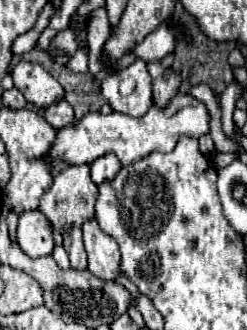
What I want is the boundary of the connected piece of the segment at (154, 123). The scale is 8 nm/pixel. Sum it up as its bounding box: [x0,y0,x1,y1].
[46,94,210,166]

